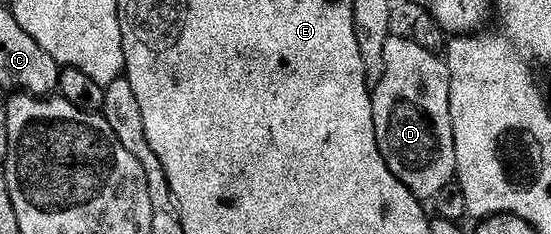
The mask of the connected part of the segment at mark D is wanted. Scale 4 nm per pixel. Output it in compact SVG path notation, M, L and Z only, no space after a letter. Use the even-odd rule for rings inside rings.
M399 33L389 35L386 41L386 49L384 50L384 72L382 73L382 81L378 81L374 85L372 92L372 108L374 109L374 129L378 137L378 145L382 157L386 161L386 165L394 173L394 177L398 177L398 181L405 183L411 191L416 194L417 199L421 201L435 200L436 196L441 193L444 186L456 179L456 154L454 153L454 125L450 117L450 73L448 72L448 64L435 51L427 51L422 49L422 45L418 45L411 37L404 39Z

